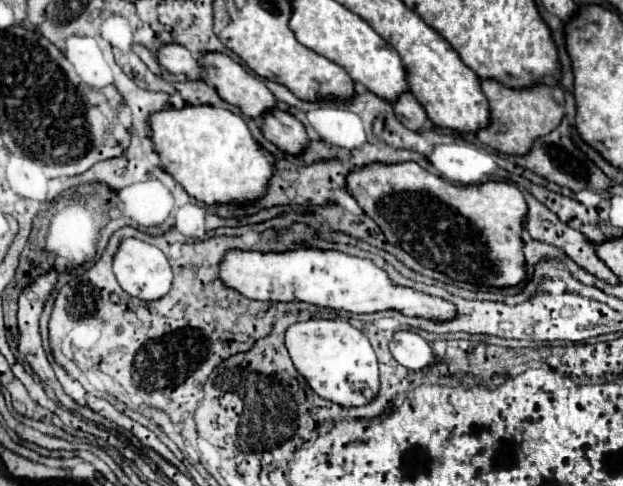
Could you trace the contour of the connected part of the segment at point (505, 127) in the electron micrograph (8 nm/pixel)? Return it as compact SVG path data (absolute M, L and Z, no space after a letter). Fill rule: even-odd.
M480 80L482 90L490 102L490 126L478 130L478 140L498 152L524 156L532 148L532 142L544 134L550 134L564 118L564 92L560 86L536 84L526 90L508 88L496 80Z

